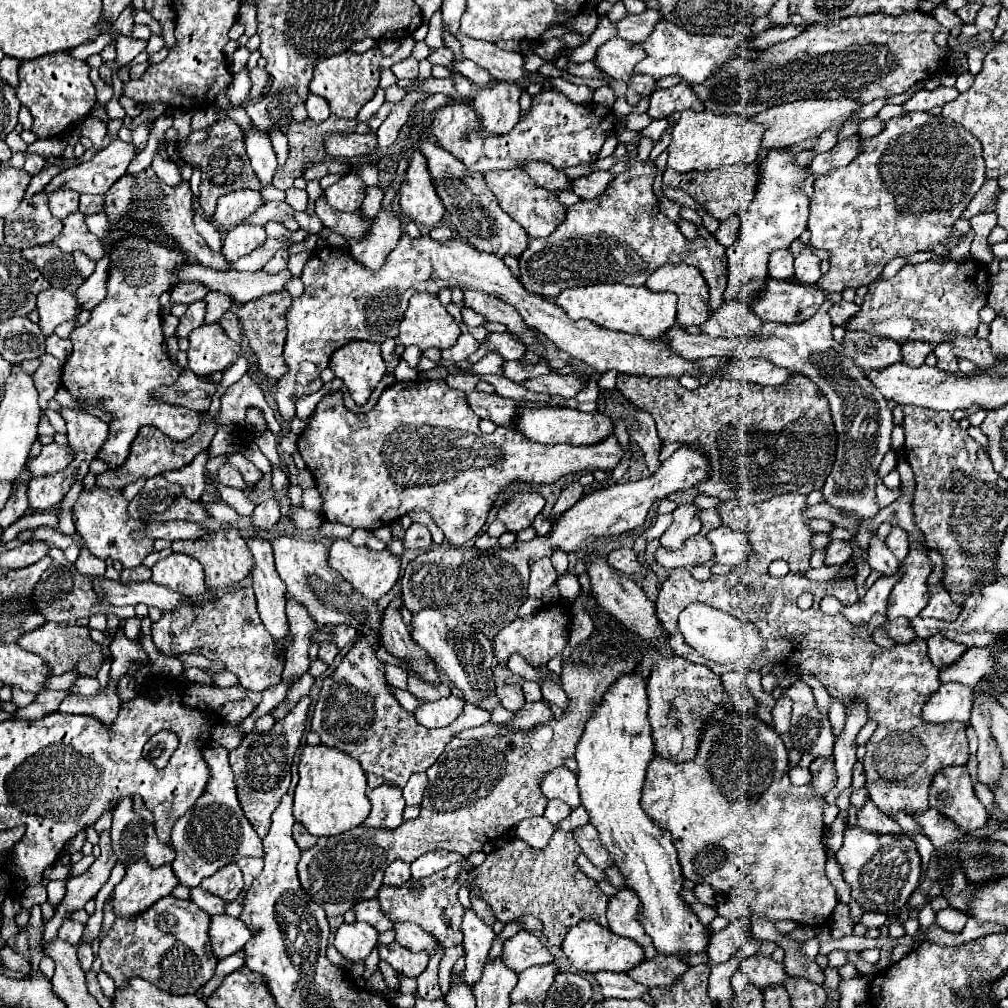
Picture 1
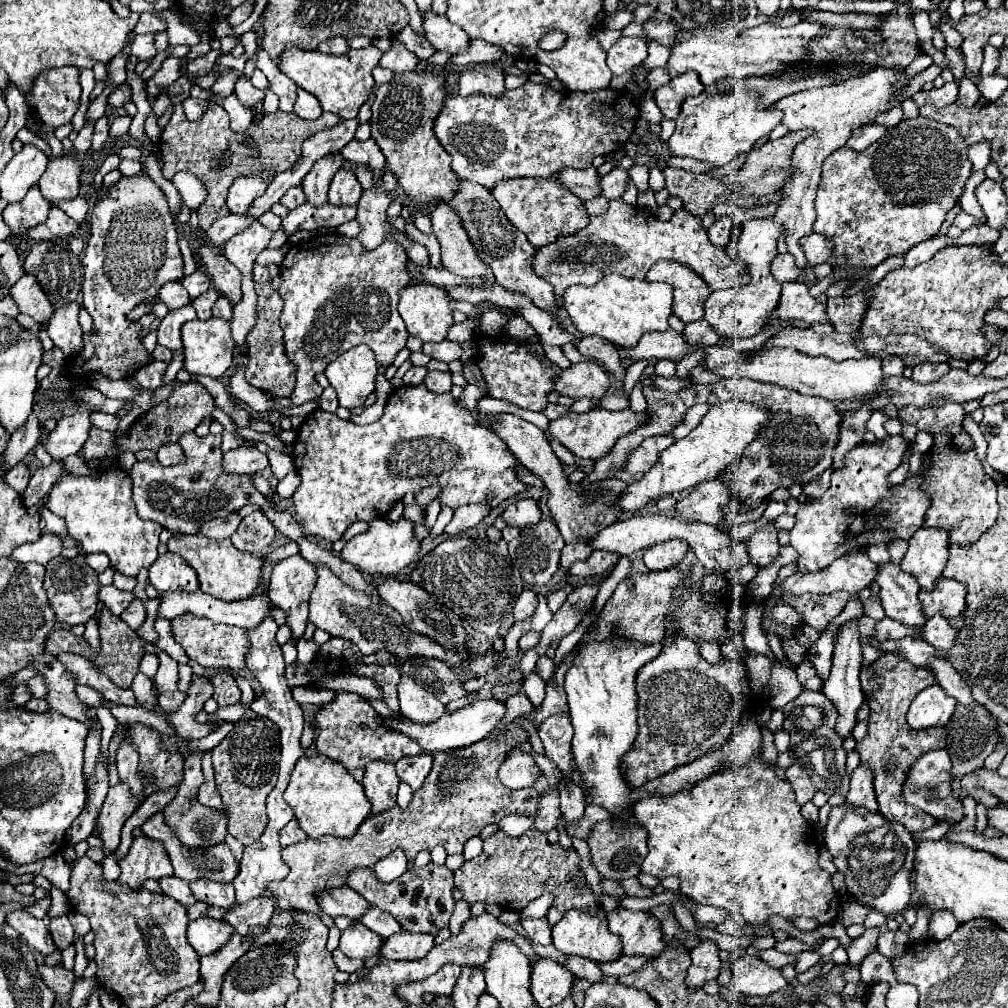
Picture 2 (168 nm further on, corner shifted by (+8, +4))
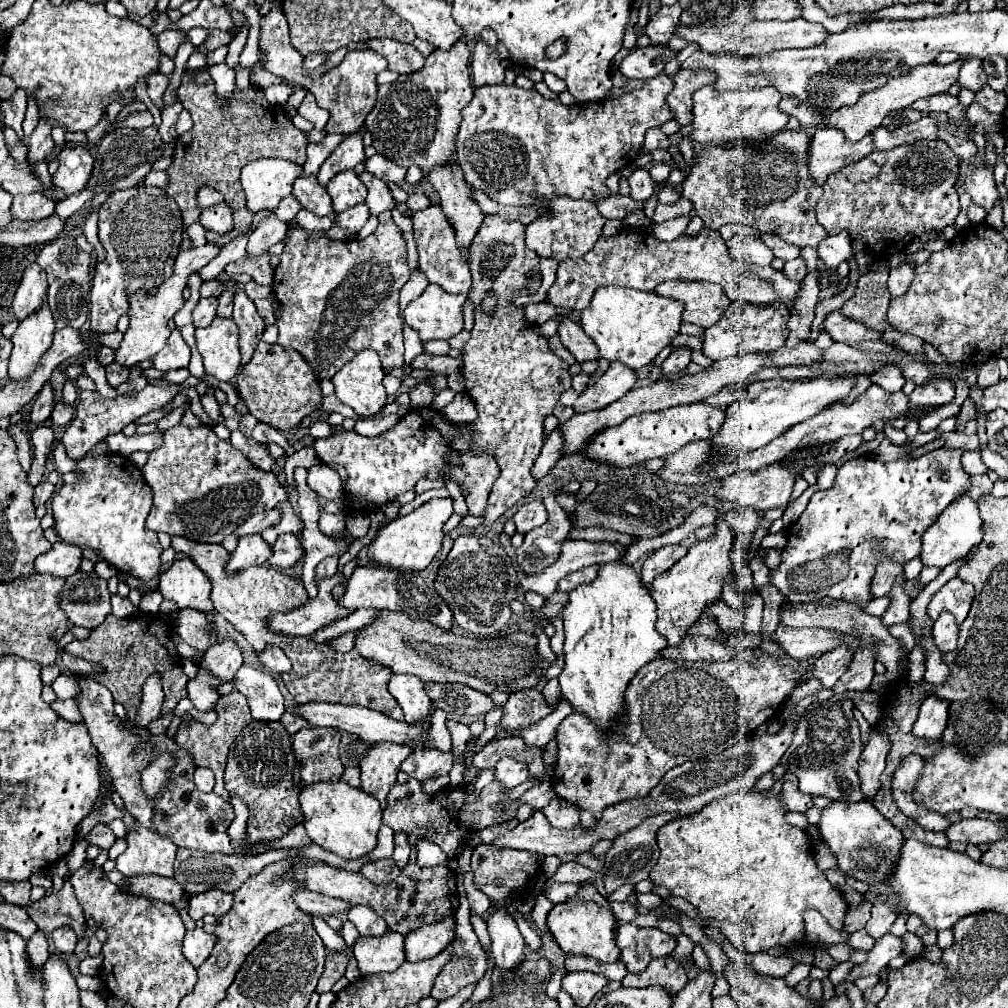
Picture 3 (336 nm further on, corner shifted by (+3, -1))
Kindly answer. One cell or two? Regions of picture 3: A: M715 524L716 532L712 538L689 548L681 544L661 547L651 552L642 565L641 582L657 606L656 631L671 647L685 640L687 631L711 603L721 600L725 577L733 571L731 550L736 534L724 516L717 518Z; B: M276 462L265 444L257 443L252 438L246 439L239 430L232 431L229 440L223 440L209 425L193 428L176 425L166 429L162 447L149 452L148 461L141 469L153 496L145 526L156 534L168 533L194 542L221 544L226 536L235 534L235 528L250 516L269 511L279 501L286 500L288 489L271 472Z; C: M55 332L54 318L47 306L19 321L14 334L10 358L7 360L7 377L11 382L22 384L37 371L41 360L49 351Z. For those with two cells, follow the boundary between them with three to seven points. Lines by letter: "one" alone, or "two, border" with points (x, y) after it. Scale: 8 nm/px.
A: two, border (689, 548), (683, 556), (669, 568), (658, 574), (646, 587)
B: two, border (229, 439), (231, 444), (251, 464), (261, 470), (270, 472)
C: one

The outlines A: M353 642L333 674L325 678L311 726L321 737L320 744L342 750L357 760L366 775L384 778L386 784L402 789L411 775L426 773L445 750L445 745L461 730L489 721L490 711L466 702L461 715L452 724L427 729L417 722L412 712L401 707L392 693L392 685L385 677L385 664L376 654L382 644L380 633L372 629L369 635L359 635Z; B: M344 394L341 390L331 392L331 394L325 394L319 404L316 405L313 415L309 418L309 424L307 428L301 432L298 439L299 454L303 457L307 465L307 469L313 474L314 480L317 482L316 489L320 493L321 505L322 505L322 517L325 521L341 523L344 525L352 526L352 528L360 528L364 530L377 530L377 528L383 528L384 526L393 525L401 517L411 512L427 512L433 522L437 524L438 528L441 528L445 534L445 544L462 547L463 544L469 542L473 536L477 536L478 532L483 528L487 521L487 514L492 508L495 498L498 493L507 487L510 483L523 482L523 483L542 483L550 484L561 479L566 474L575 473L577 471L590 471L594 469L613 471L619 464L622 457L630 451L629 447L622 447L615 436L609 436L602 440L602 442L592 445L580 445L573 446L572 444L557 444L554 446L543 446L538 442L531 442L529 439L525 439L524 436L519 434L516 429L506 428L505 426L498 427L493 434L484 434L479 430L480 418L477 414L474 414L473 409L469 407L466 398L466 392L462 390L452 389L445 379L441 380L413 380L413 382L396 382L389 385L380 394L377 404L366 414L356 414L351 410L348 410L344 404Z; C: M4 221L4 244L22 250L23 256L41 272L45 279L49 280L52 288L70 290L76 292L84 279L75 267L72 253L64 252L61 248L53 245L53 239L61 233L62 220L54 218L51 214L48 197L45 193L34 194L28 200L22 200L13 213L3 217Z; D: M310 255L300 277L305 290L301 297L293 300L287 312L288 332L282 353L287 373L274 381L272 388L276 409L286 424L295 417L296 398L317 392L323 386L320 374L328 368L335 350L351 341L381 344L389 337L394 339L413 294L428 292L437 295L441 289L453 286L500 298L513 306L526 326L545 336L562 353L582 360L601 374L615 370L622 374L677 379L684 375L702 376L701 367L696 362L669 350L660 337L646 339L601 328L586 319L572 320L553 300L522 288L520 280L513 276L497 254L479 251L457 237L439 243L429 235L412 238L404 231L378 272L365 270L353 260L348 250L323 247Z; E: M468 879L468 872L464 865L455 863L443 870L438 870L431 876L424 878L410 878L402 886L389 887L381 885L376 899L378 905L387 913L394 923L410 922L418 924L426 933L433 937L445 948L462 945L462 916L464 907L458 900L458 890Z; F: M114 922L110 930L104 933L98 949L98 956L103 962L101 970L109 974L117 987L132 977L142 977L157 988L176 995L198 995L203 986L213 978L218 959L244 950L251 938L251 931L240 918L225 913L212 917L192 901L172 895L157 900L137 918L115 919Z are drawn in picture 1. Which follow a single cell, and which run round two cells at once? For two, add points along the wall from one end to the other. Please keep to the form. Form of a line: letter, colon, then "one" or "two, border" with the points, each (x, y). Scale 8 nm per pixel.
A: one
B: one
C: two, border (52, 243), (33, 244), (22, 250)
D: one
E: one
F: two, border (212, 917), (208, 926), (209, 941), (212, 952), (218, 958)

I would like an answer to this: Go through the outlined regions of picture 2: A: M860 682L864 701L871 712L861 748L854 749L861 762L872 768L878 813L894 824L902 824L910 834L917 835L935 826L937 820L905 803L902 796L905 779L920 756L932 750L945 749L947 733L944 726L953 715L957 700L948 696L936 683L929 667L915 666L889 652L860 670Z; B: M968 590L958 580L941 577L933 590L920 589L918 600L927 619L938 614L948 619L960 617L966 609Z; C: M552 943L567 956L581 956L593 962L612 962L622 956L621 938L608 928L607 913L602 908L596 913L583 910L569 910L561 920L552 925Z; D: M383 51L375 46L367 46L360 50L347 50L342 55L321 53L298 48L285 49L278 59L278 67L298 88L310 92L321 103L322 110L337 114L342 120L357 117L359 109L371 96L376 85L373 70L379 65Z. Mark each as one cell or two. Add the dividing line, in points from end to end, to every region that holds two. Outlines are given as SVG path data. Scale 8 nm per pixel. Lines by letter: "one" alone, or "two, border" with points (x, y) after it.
A: two, border (935, 683), (925, 687), (911, 701), (905, 719), (915, 729), (933, 726), (943, 727)
B: one
C: one
D: one

